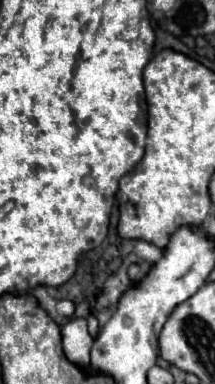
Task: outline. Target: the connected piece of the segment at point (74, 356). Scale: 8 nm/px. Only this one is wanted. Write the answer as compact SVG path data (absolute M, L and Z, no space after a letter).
M76 318L66 326L62 326L62 344L64 354L70 362L74 362L80 368L90 366L90 346L94 344L94 338L86 328L84 318Z

